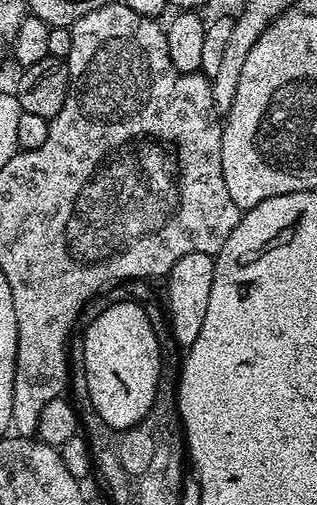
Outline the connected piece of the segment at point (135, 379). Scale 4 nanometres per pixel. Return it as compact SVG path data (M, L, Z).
M127 299L105 306L93 314L86 333L81 334L84 343L84 367L92 412L113 429L130 429L139 425L154 406L158 394L158 377L162 374L162 348L157 343L152 323L146 314L146 307L137 300Z

